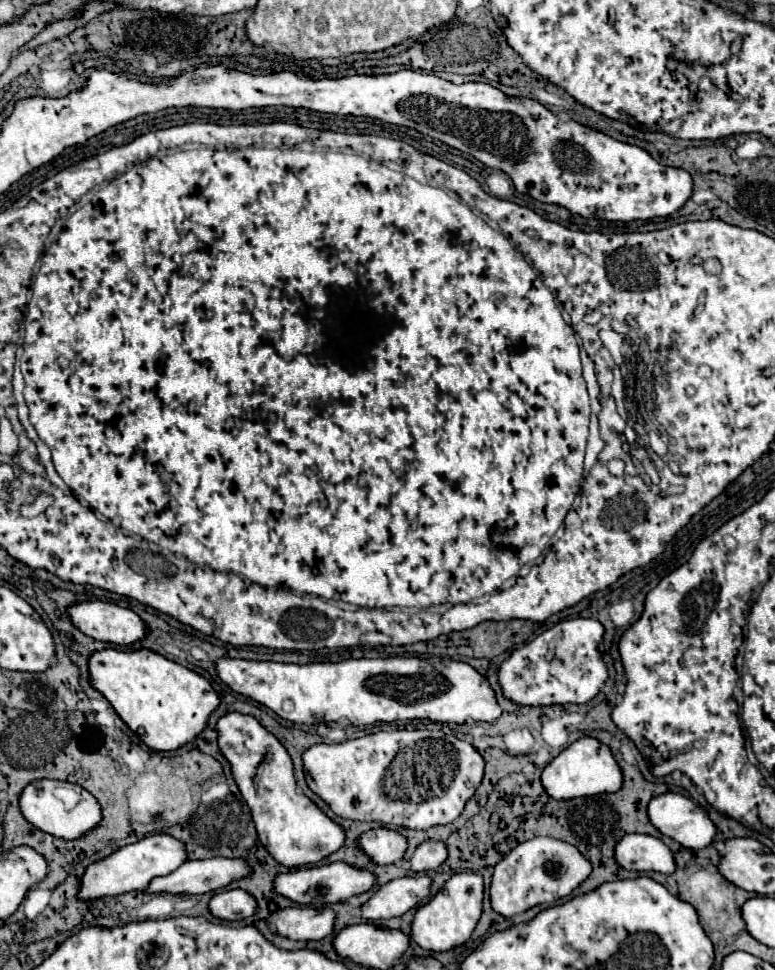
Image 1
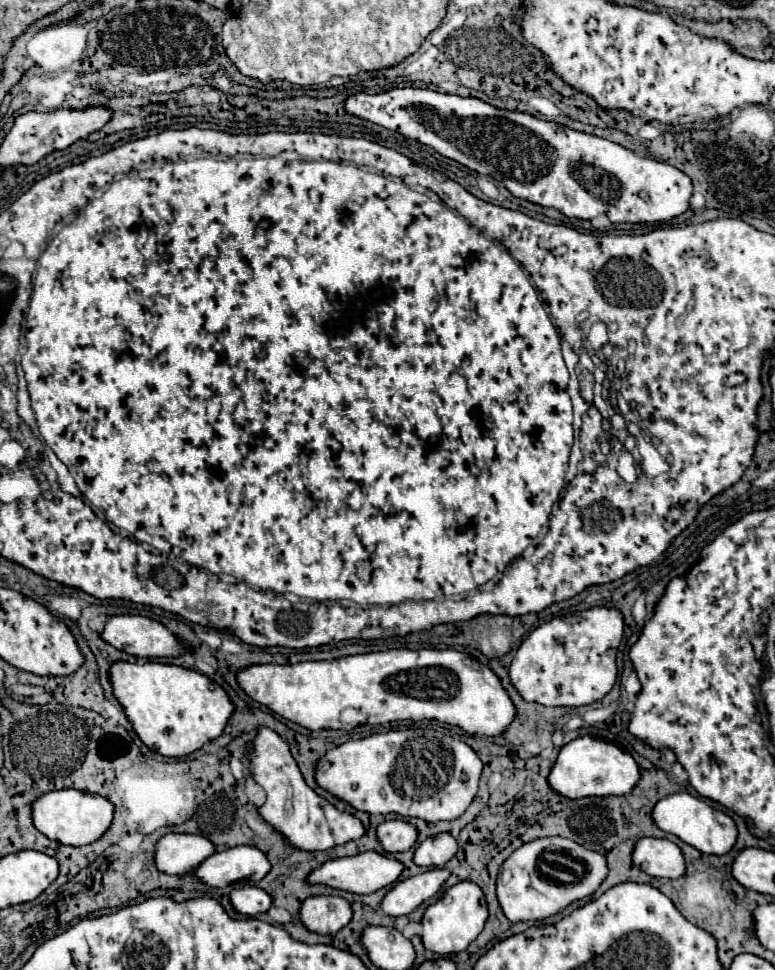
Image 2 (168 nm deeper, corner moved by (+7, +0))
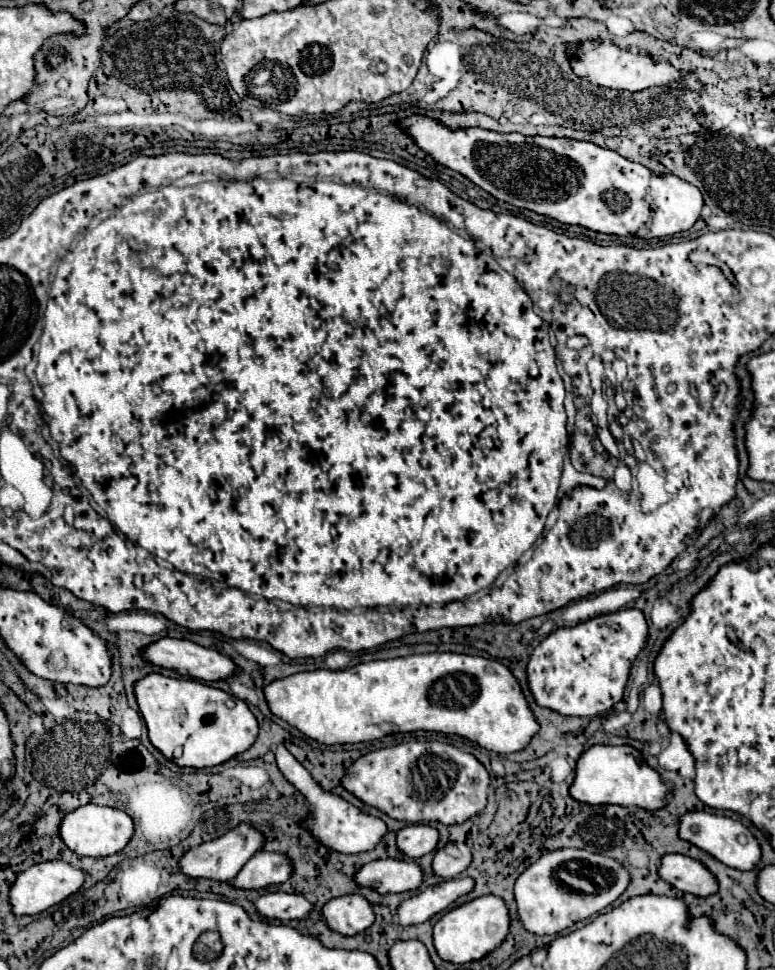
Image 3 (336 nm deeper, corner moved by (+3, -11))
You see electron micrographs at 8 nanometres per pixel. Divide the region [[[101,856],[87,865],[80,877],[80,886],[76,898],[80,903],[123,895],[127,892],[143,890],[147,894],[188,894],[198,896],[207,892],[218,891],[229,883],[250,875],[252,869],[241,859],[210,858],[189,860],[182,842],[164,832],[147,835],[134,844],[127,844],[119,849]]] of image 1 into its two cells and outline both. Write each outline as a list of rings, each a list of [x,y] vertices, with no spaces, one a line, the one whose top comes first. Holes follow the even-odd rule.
[[[164,832],[147,835],[134,844],[127,844],[114,851],[85,867],[76,893],[80,903],[93,903],[100,898],[115,897],[133,890],[144,891],[152,878],[171,874],[188,858],[182,842]]]
[[[210,858],[183,862],[171,874],[152,878],[147,894],[188,894],[198,896],[207,892],[218,891],[229,883],[250,875],[252,869],[241,859]]]

